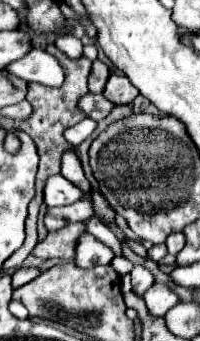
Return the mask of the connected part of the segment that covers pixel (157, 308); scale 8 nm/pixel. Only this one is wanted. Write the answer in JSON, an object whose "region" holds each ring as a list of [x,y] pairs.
{"region":[[[153,284],[153,288],[149,292],[145,292],[143,300],[149,308],[149,314],[155,318],[161,318],[161,316],[165,316],[165,312],[169,308],[173,308],[179,302],[179,296],[167,284]]]}

